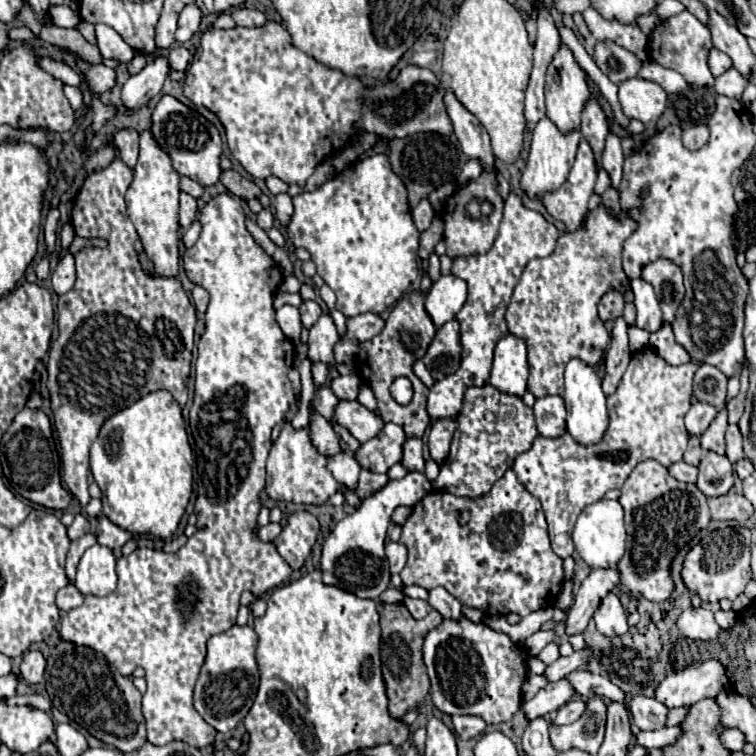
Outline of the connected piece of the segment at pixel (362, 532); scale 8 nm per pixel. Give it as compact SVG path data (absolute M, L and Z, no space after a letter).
M408 472L402 480L390 480L384 488L362 500L362 506L336 524L332 534L326 538L320 556L322 580L328 586L338 586L358 598L378 600L378 596L390 586L390 570L384 554L384 538L390 526L390 516L396 506L414 506L418 498L432 490L428 478L420 472Z

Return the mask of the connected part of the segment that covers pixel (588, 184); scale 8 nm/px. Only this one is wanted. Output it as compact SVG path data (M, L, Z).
M580 140L576 162L570 170L568 180L552 194L546 194L542 198L542 204L546 206L548 214L560 222L566 224L568 232L574 232L580 228L580 222L586 216L588 210L588 198L594 192L596 184L596 162L594 154L586 140Z

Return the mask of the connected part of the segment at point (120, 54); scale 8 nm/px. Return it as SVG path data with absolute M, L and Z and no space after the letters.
M98 24L96 26L96 36L98 36L98 48L100 54L106 60L116 60L126 64L128 60L134 58L134 50L122 40L122 36L118 32L114 32L110 26L106 24Z

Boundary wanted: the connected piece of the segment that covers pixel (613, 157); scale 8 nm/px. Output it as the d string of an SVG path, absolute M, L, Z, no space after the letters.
M608 136L606 148L602 154L602 168L610 174L610 182L614 188L622 180L622 166L624 166L624 154L622 154L622 146L620 146L620 138Z

